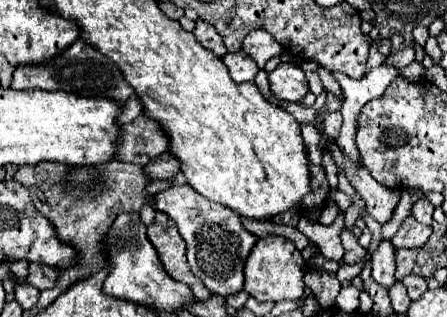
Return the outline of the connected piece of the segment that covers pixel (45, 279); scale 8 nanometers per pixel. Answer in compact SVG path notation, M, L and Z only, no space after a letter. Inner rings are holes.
M30 264L26 282L38 290L48 290L48 288L54 288L56 276L58 276L56 268L50 268L46 264Z

